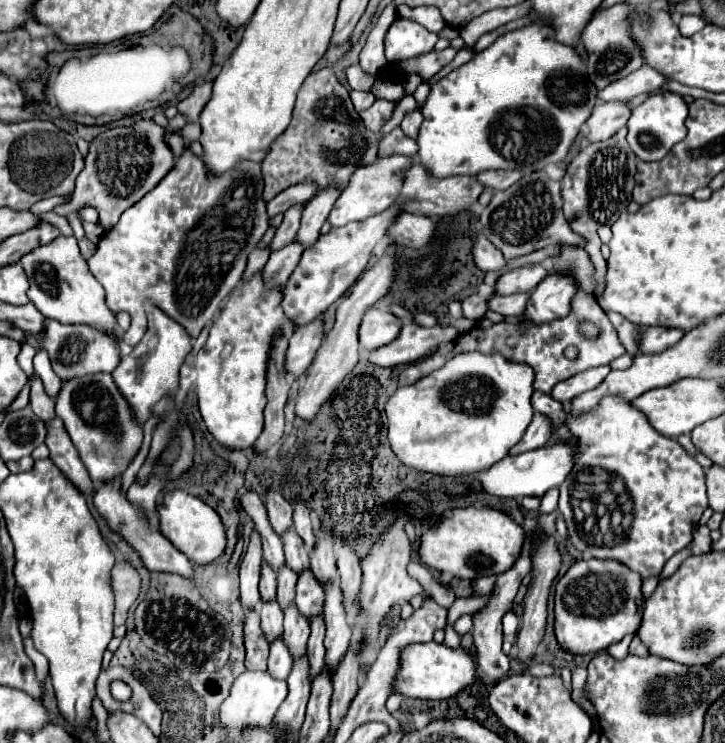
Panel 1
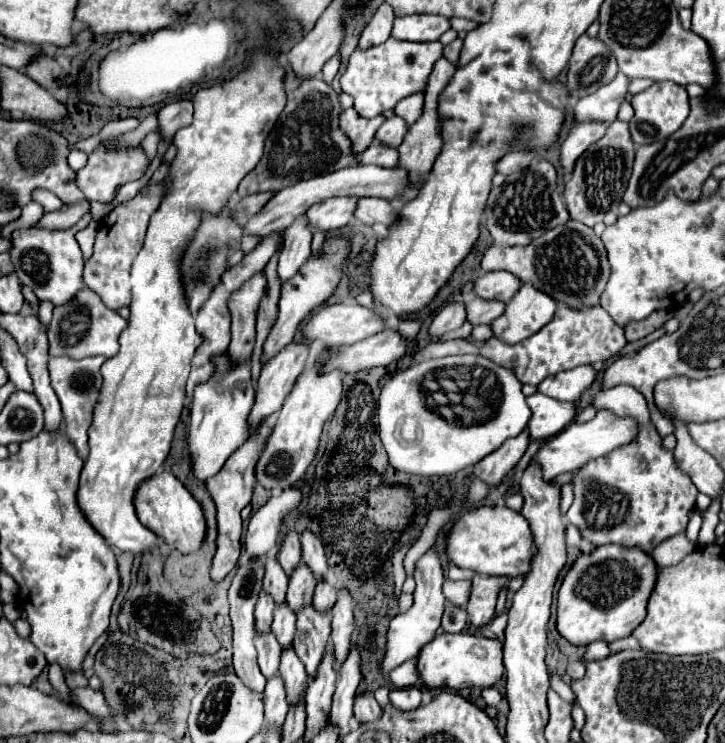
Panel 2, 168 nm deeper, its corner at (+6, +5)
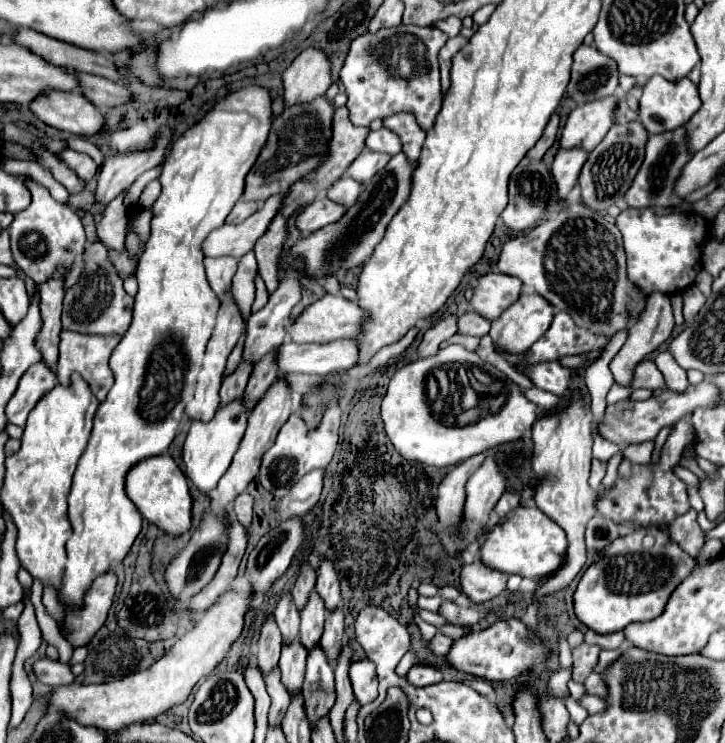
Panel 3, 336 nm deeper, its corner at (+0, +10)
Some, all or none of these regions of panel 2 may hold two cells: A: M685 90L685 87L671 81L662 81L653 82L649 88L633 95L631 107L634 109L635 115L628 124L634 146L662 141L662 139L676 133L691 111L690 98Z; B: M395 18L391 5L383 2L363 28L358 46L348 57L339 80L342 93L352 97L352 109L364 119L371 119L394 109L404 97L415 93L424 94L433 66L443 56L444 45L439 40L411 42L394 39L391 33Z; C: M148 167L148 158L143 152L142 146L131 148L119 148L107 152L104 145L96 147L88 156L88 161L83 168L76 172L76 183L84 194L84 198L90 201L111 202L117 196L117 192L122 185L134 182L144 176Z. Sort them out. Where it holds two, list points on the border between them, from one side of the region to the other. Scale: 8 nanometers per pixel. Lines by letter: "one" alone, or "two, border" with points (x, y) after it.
A: one
B: two, border (391, 35), (382, 42), (366, 48), (357, 46)
C: one

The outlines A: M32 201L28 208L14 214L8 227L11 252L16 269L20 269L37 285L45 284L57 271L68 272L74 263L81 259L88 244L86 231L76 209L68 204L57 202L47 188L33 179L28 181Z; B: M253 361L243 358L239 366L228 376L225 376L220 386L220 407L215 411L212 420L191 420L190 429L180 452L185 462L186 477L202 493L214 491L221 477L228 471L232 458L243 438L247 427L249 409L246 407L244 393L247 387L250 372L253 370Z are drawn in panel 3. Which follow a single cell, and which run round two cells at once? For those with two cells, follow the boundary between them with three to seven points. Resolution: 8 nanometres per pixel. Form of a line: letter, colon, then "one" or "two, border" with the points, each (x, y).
A: one
B: two, border (243, 395), (231, 402), (220, 407)

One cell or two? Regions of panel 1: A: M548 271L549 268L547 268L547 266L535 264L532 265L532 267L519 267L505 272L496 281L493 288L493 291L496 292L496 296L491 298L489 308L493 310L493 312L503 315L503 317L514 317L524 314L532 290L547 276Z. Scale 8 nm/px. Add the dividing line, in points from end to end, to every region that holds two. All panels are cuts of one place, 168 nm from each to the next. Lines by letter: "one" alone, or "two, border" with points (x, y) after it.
A: two, border (531, 292), (519, 291), (496, 295)

